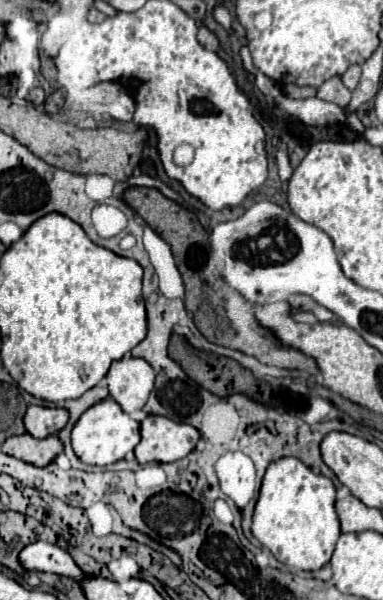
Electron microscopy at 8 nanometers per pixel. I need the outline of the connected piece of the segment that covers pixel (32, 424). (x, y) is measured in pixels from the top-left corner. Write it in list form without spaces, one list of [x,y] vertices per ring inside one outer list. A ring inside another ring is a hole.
[[[30,405],[24,415],[24,427],[36,439],[44,439],[48,435],[58,433],[66,425],[66,421],[68,421],[68,411],[62,407]]]

